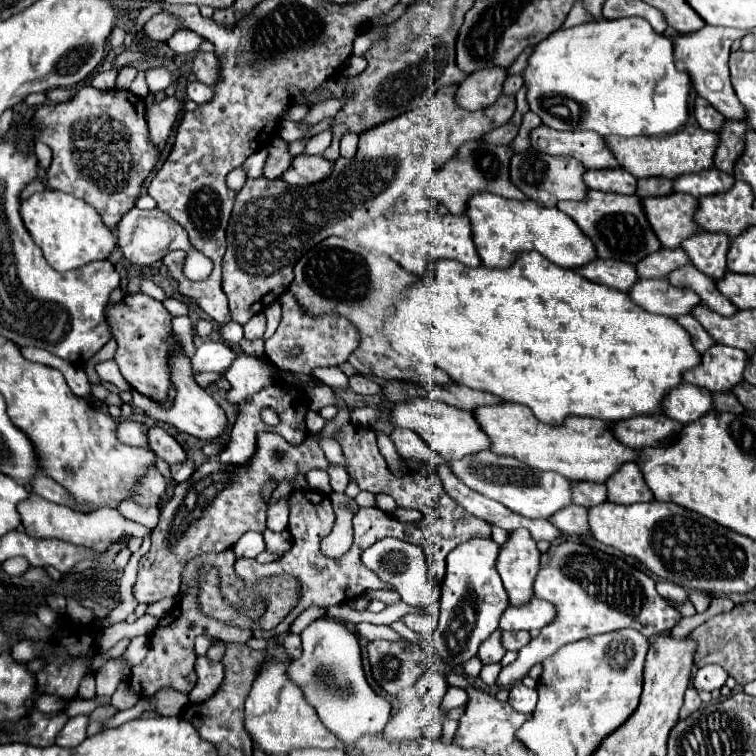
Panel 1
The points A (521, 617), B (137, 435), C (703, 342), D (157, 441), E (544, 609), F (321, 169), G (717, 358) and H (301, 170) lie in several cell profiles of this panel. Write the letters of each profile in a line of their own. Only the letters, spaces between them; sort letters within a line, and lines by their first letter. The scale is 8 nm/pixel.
A E
B
C
D
F H
G

